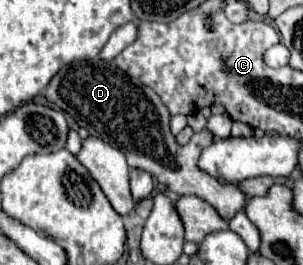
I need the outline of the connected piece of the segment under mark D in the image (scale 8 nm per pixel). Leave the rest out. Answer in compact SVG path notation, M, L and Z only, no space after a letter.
M96 58L64 66L50 80L44 96L54 108L70 114L90 136L98 136L118 148L126 156L130 168L150 172L168 192L178 196L198 196L214 206L224 220L230 220L240 208L244 208L246 196L236 186L224 186L198 168L202 148L208 148L216 136L210 130L200 130L188 144L180 146L170 132L170 116L158 94L138 78L130 78L114 62Z

